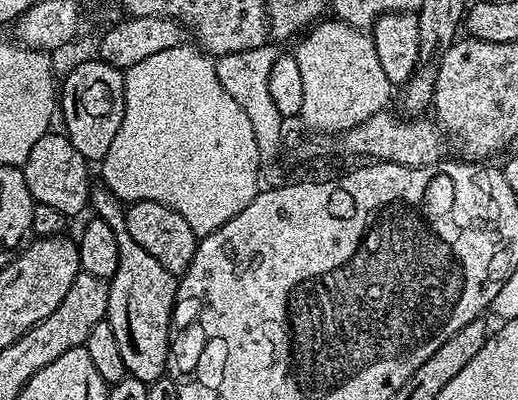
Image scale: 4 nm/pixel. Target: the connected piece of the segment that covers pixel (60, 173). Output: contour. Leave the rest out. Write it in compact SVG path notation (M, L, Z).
M63 133L43 134L38 144L30 148L30 156L25 160L22 169L33 203L46 204L46 208L54 208L54 212L65 216L80 214L89 209L89 198L94 185L94 178L88 175L90 163Z

